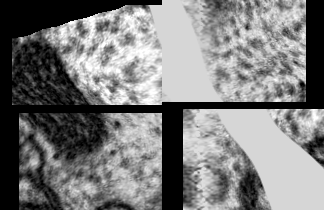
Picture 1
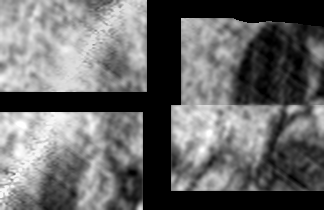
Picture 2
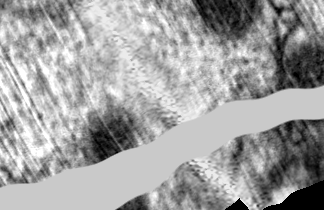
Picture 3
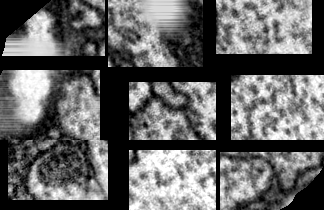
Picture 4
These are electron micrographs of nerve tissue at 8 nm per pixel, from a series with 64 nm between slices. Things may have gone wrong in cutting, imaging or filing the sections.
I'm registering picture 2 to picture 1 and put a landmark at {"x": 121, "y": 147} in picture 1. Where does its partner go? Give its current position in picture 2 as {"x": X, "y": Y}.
{"x": 210, "y": 109}

